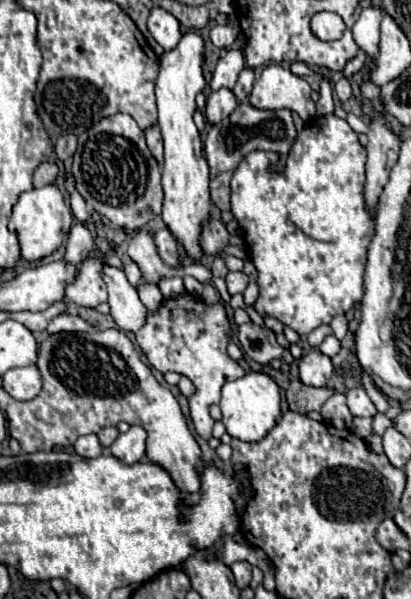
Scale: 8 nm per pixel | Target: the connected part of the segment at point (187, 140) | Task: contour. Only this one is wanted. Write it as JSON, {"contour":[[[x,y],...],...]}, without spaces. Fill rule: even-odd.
{"contour":[[[186,30],[176,48],[160,56],[160,74],[156,80],[156,106],[158,106],[158,126],[164,138],[164,166],[162,166],[162,186],[164,186],[164,208],[162,220],[168,230],[180,240],[192,258],[202,256],[198,244],[202,220],[210,216],[210,192],[208,192],[208,162],[204,158],[204,146],[196,124],[192,120],[196,112],[196,94],[206,86],[204,80],[204,40],[196,30]]]}

